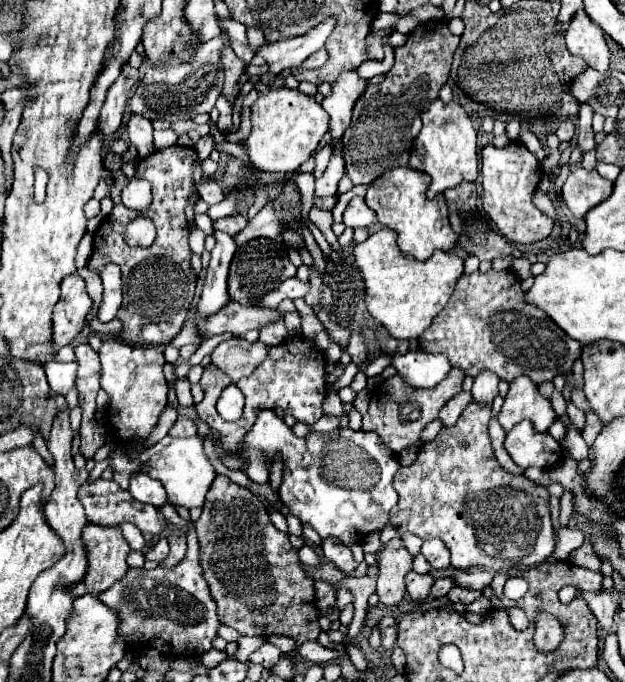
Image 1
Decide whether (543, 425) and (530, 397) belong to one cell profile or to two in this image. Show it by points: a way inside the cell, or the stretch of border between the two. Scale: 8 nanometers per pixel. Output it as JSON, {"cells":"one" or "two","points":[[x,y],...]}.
{"cells":"one","points":[[532,408]]}

